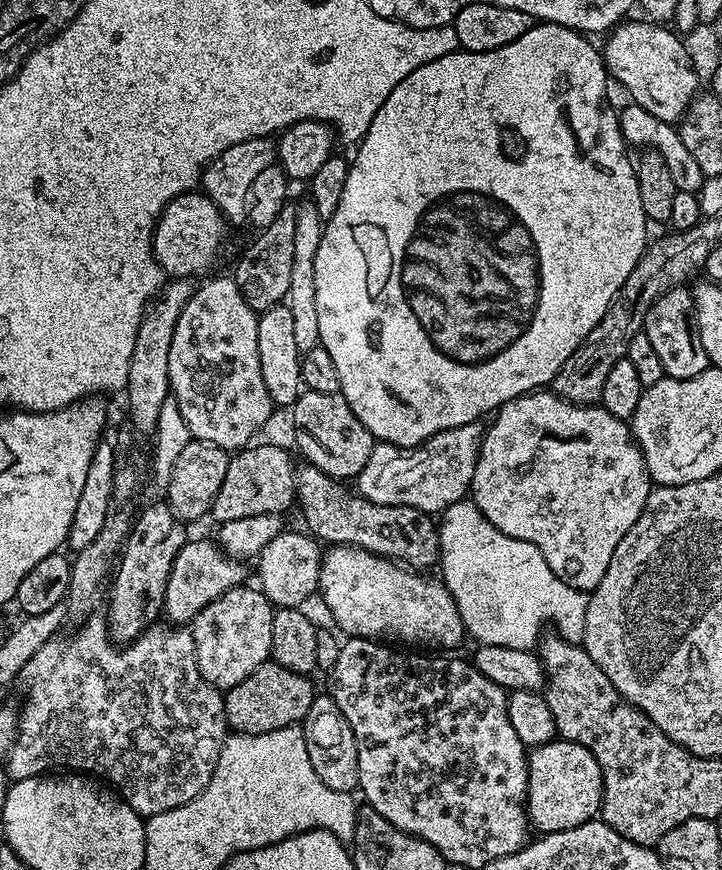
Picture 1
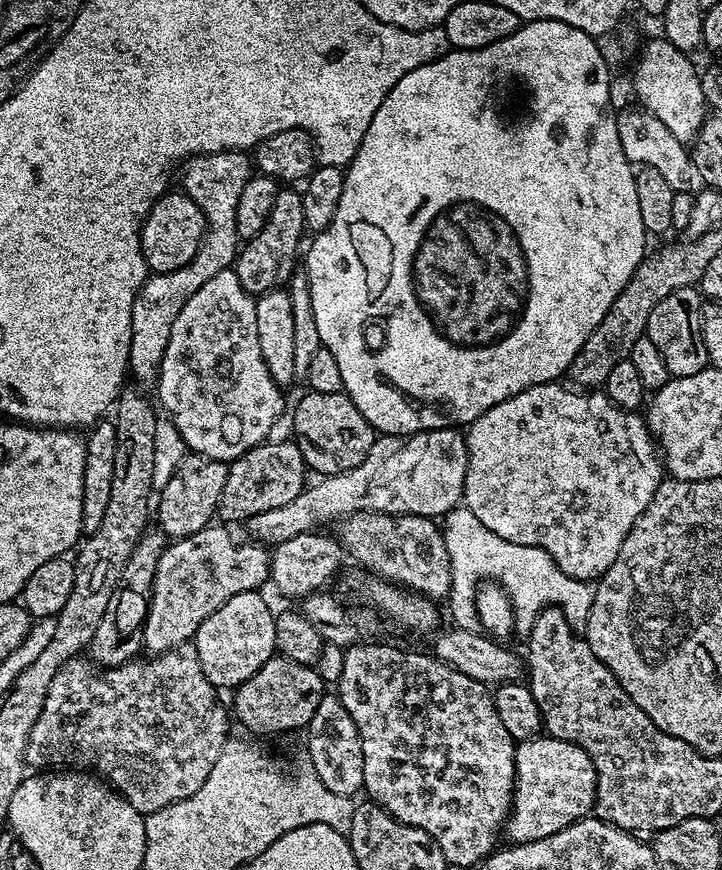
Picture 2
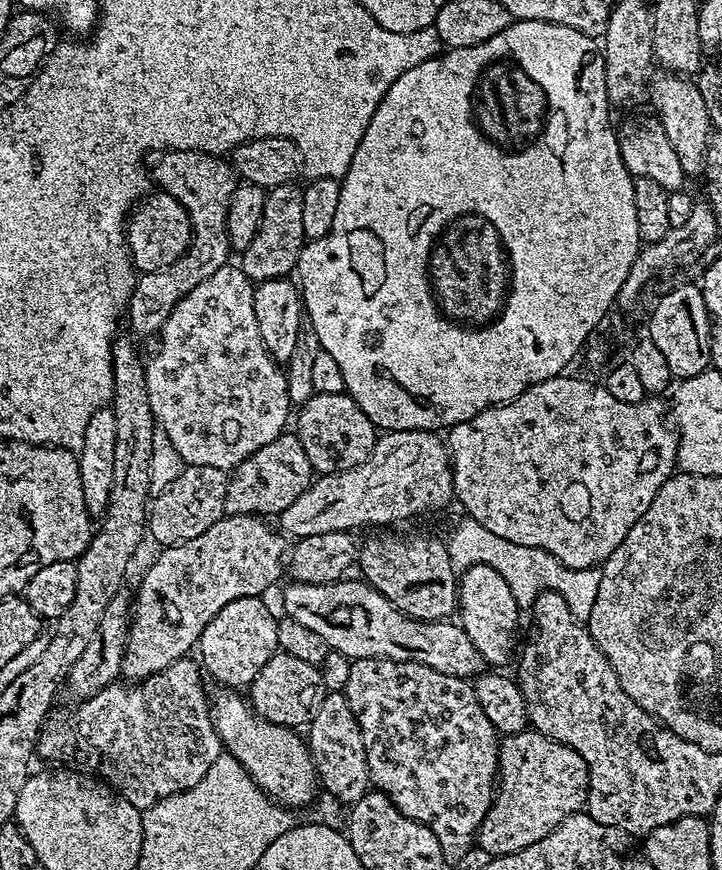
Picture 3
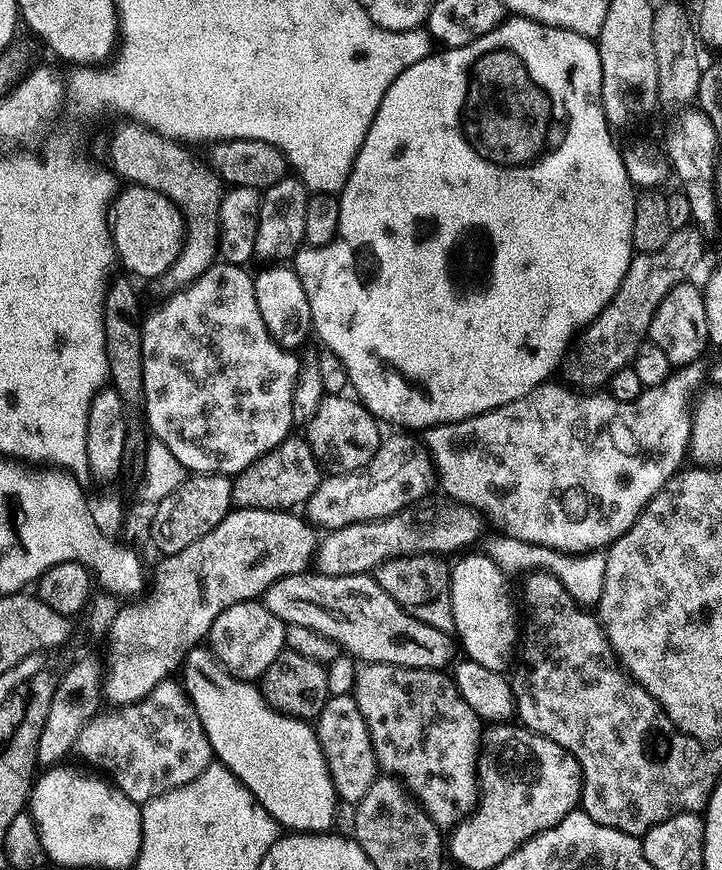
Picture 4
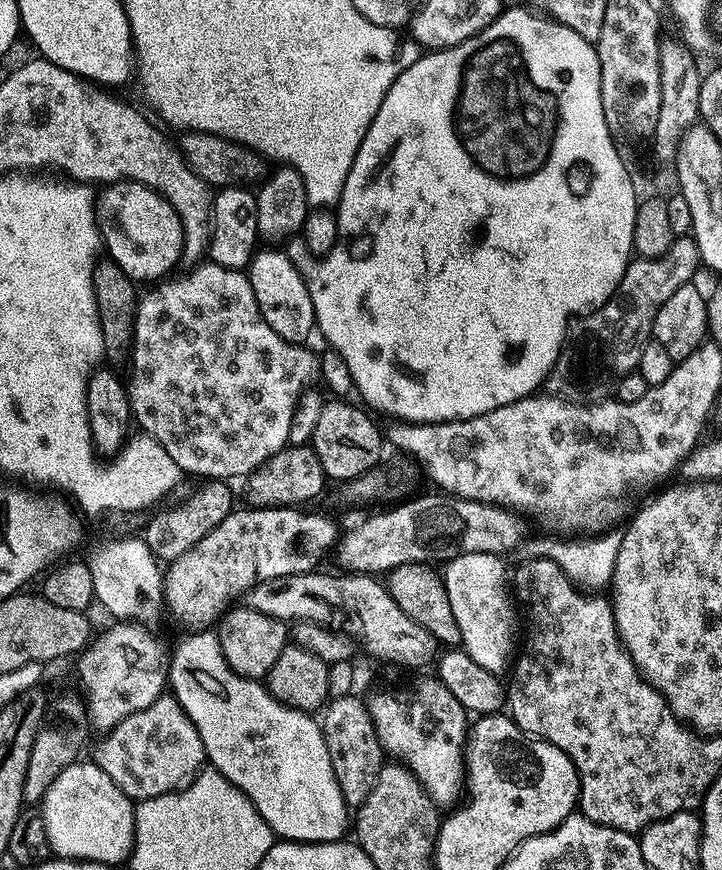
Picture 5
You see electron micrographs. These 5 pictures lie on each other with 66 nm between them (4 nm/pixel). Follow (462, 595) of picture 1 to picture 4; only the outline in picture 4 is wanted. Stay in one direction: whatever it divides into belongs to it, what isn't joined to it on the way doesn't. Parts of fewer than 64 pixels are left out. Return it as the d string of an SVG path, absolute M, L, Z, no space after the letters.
M495 535L485 542L483 551L505 574L513 574L512 572L532 574L537 570L548 572L550 575L556 576L558 582L562 582L562 586L566 586L570 598L574 598L579 607L588 610L599 605L602 598L602 582L606 582L606 555L603 551L583 554L555 552L552 548L522 542L513 536Z

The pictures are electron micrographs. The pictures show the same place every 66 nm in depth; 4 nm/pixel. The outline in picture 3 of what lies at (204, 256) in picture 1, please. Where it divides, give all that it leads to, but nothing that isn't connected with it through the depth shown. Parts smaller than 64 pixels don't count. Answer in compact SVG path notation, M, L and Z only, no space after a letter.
M162 190L154 192L145 195L135 205L126 221L128 251L132 253L133 265L141 273L169 268L188 251L188 243L192 241L192 223L186 210L170 194Z

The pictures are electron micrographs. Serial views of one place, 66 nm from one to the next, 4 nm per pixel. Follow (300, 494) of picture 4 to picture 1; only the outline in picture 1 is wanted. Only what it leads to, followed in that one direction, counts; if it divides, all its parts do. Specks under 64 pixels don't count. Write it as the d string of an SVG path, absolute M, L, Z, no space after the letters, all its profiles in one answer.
M253 443L237 451L229 459L226 478L212 503L211 519L220 524L232 522L238 518L255 515L281 515L296 500L296 464L284 448L276 444Z

